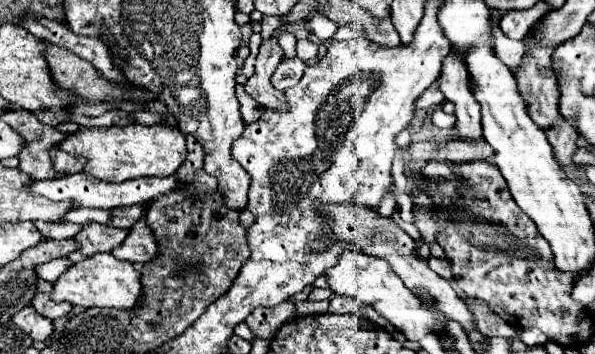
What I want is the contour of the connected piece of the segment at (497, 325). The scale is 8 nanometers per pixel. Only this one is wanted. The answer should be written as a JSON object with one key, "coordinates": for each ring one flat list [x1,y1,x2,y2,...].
{"coordinates":[[467,297,465,303,475,313,475,323,481,335,485,337,515,337,517,335,517,329,505,323,493,311,489,311,487,303,481,303,479,299,471,299,471,297]]}

